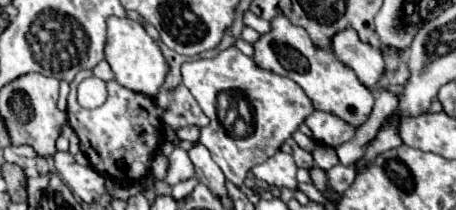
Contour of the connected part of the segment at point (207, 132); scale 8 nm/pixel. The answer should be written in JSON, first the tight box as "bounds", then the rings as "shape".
{"bounds":[182,46,314,186],"shape":[[[236,46],[226,48],[216,58],[210,60],[186,62],[182,66],[182,82],[192,92],[202,112],[210,118],[210,124],[202,128],[198,140],[210,150],[212,160],[220,166],[226,180],[234,182],[236,186],[244,182],[248,170],[252,170],[254,166],[266,162],[272,154],[276,154],[284,144],[284,140],[288,140],[296,132],[296,128],[304,122],[304,118],[314,110],[312,100],[294,80],[258,68],[254,60],[244,56]]]}

